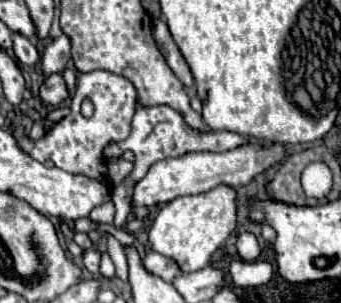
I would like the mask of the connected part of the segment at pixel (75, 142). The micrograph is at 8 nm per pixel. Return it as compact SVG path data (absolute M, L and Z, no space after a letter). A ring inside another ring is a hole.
M88 72L78 76L76 94L72 98L70 114L64 116L52 130L48 130L38 142L28 140L28 136L22 132L22 128L16 130L16 138L20 140L20 146L24 152L28 152L34 160L46 162L52 160L54 166L70 172L70 174L84 174L92 176L94 180L108 184L108 172L106 172L106 160L102 158L104 146L108 146L112 140L124 140L130 134L130 122L136 110L136 90L134 86L124 80L122 76L112 76L110 72ZM84 98L90 98L94 104L94 116L82 118L80 104Z

